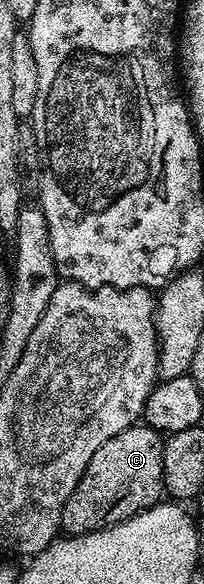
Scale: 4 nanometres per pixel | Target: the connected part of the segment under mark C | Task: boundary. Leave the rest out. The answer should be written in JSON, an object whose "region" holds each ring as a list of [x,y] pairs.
{"region":[[[137,422],[122,430],[122,434],[114,434],[114,438],[102,442],[102,446],[94,450],[90,466],[86,466],[78,486],[74,486],[62,510],[61,529],[70,536],[97,532],[99,528],[121,524],[134,514],[161,503],[165,495],[162,474],[164,442],[165,437],[161,433],[143,422]]]}

